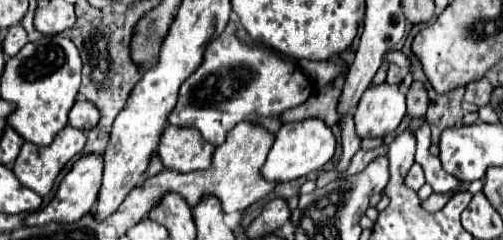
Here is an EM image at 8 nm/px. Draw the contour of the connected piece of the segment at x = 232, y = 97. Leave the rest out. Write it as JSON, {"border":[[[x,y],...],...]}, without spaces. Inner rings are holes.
{"border":[[[236,20],[210,42],[202,64],[180,86],[178,102],[168,114],[168,124],[196,128],[206,142],[220,146],[226,134],[242,120],[278,132],[278,114],[302,104],[312,94],[312,84],[296,62],[284,62],[264,46],[246,46],[236,38]]]}

